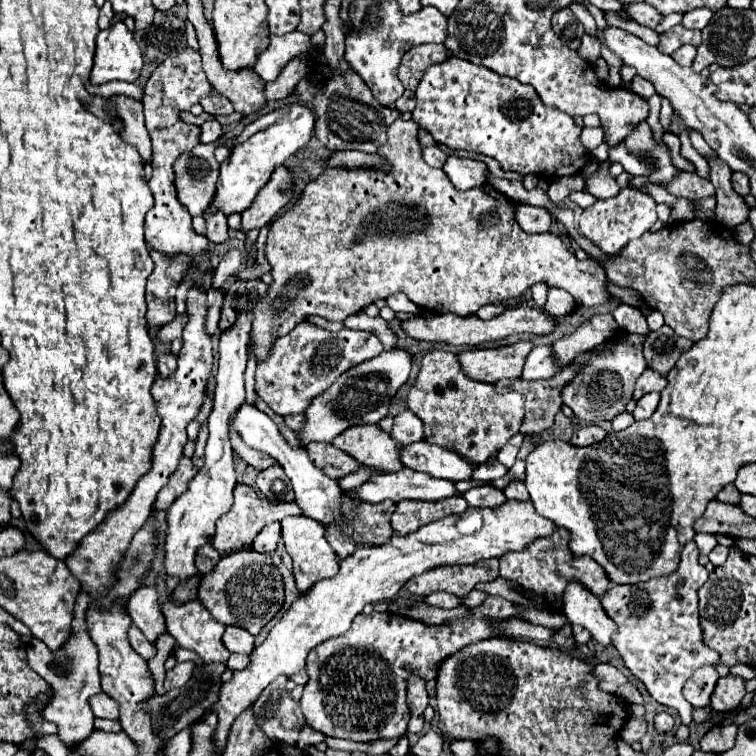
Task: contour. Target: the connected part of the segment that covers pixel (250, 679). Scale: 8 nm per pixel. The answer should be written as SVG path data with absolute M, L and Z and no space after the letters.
M508 500L498 508L466 508L464 514L444 516L406 536L392 536L386 544L358 548L352 556L340 560L340 572L334 578L320 580L314 588L300 596L290 610L276 622L268 638L252 650L250 664L246 670L234 672L232 680L220 688L220 700L212 710L218 714L218 728L214 732L214 746L224 750L230 722L250 708L260 692L276 680L280 674L292 676L306 666L308 652L328 638L344 634L352 620L362 612L366 604L376 604L382 600L392 600L398 590L414 576L440 566L464 566L476 564L488 558L500 558L512 550L524 550L528 542L548 536L556 528L552 522L536 514L532 502Z

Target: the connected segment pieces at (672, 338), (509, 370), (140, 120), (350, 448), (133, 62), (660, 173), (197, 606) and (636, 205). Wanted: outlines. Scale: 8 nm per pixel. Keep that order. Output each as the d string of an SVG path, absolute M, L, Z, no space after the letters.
M662 326L656 332L650 332L644 340L644 358L648 362L648 366L660 374L668 374L676 360L680 358L682 352L690 350L694 342L680 338L678 334L674 334L674 330L670 326Z
M518 342L502 348L476 348L458 356L462 372L476 382L494 384L502 378L518 378L524 358L532 350L530 342Z
M112 96L110 100L116 108L116 118L122 120L120 136L132 144L142 158L150 158L150 138L144 126L144 110L142 104L128 96Z
M360 424L344 430L344 434L332 440L332 446L350 454L364 466L380 466L386 472L400 470L400 458L396 458L396 442L390 434L382 432L376 424Z
M116 22L96 36L96 54L90 82L94 86L112 80L134 82L142 70L142 52L124 22Z
M646 122L632 130L632 138L608 152L610 162L620 162L630 176L646 176L650 184L662 186L674 180L680 170L672 164L668 146L656 142Z
M168 598L168 600L162 602L162 614L166 618L168 634L172 634L182 648L194 650L206 664L210 664L210 662L222 662L222 664L226 664L228 662L230 652L222 644L222 634L224 634L226 626L220 624L218 620L214 620L214 616L200 604L200 600L174 602L172 598Z
M624 188L620 190L618 196L608 198L608 200L596 200L594 206L586 208L582 212L578 230L584 238L588 238L594 246L598 246L604 254L616 256L620 250L634 238L640 238L644 232L648 232L656 224L656 202L642 194L640 190L634 188Z

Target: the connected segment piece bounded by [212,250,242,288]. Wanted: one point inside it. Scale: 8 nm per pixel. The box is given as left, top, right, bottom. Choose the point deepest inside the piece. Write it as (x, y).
(230, 262)

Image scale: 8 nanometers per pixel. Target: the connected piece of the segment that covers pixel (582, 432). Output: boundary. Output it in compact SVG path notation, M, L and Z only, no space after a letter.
M592 424L592 426L584 426L584 428L576 430L572 434L572 438L570 438L570 444L584 448L584 446L592 446L592 444L600 442L604 436L606 436L606 430L602 430L600 426Z

